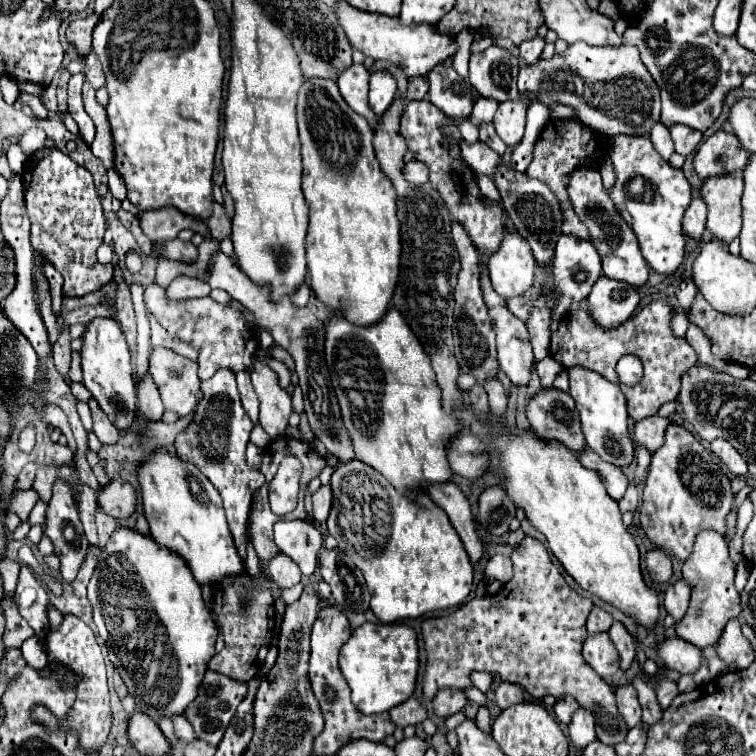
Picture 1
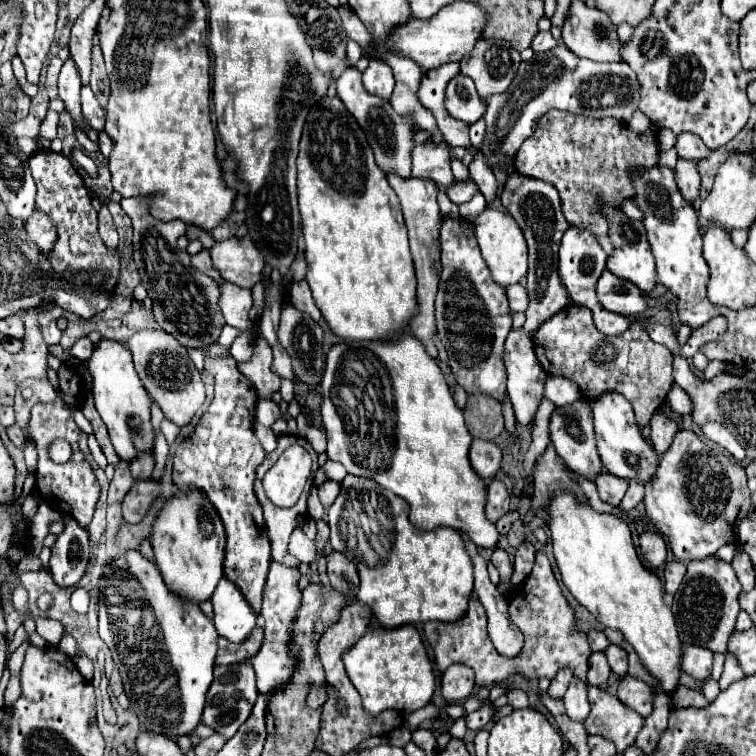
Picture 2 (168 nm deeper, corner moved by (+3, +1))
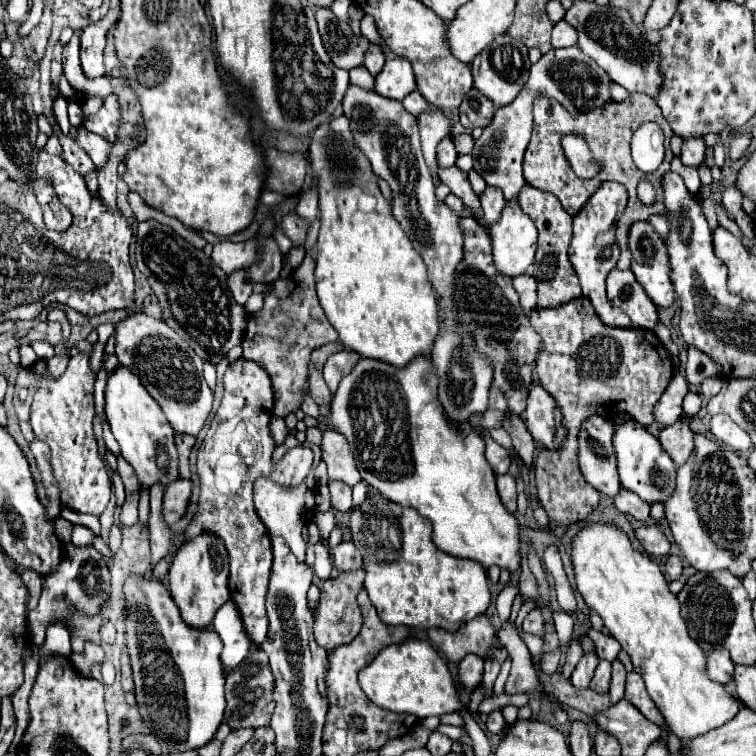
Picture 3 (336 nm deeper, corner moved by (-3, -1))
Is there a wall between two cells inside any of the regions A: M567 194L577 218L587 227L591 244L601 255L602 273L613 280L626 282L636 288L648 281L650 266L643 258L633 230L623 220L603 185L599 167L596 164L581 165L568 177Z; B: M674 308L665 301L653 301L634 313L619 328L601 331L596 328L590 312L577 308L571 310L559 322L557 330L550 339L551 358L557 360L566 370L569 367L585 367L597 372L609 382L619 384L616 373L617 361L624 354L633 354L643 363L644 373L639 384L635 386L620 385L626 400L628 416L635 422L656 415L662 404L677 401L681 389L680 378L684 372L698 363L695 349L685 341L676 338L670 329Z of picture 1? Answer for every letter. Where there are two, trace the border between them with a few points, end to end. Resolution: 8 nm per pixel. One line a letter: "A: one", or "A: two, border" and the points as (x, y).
A: one
B: one

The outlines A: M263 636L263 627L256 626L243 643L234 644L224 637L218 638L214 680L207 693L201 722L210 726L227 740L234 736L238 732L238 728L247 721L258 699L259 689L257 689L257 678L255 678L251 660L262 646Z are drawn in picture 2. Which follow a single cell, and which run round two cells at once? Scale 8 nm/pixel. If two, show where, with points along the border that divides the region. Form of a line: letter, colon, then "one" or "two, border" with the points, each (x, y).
A: two, border (250, 660), (246, 658), (237, 662), (215, 665)

